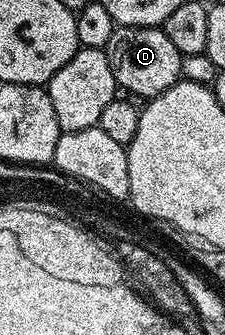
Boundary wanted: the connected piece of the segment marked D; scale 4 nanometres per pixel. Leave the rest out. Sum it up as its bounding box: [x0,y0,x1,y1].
[103,26,182,101]

